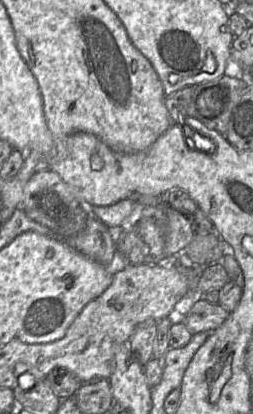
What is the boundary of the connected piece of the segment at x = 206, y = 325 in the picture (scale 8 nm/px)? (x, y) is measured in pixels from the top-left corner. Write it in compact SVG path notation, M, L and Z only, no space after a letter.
M200 298L186 314L183 323L192 335L215 331L229 316L219 304L212 304Z

